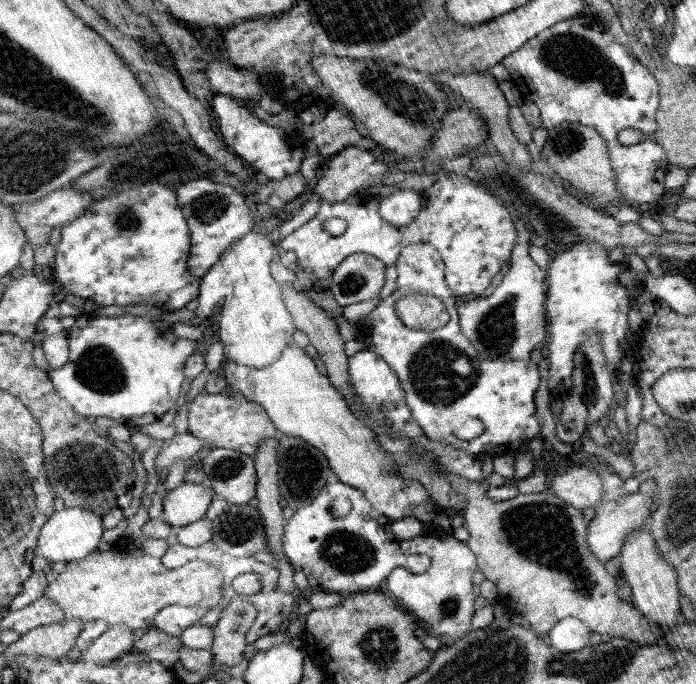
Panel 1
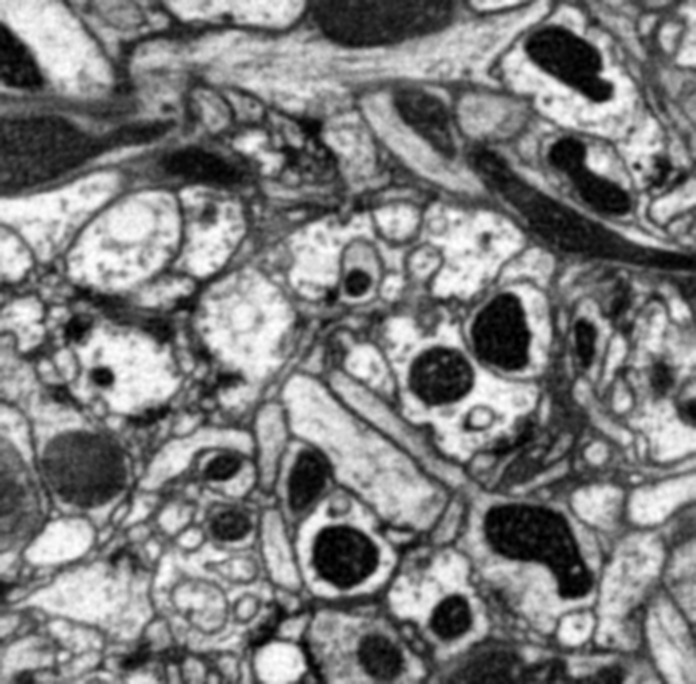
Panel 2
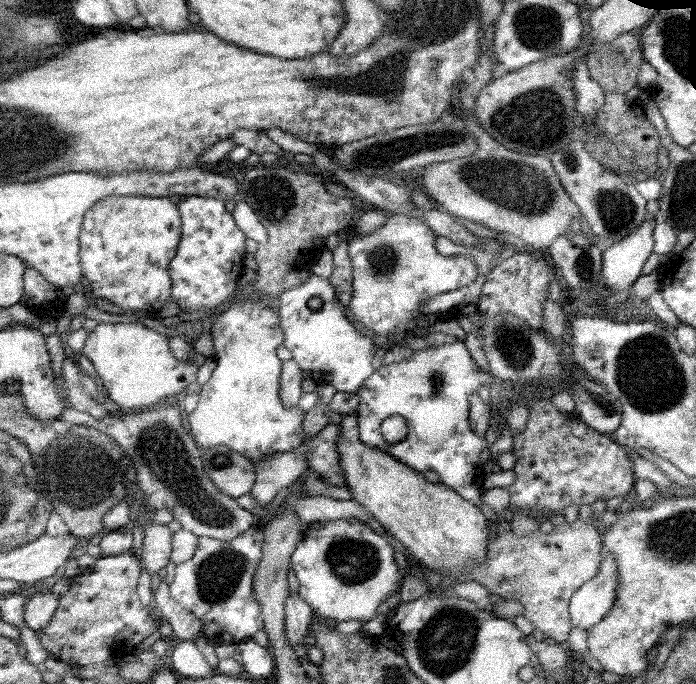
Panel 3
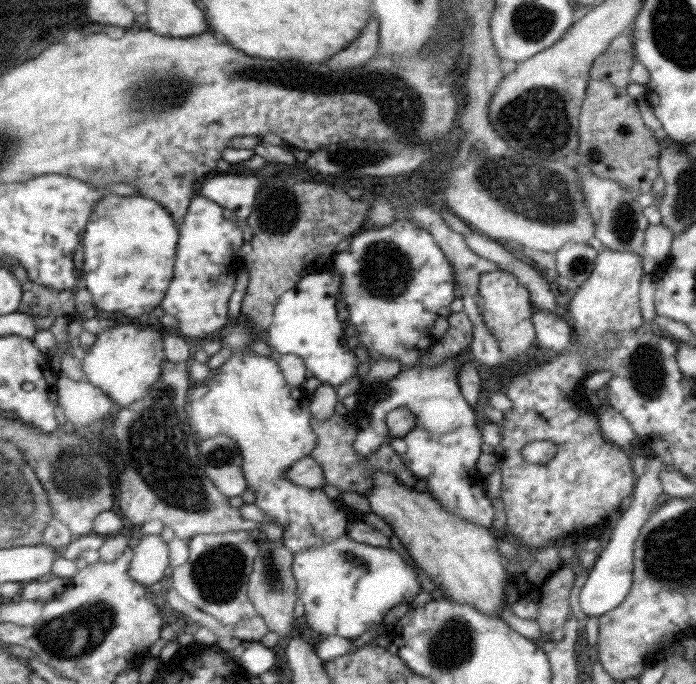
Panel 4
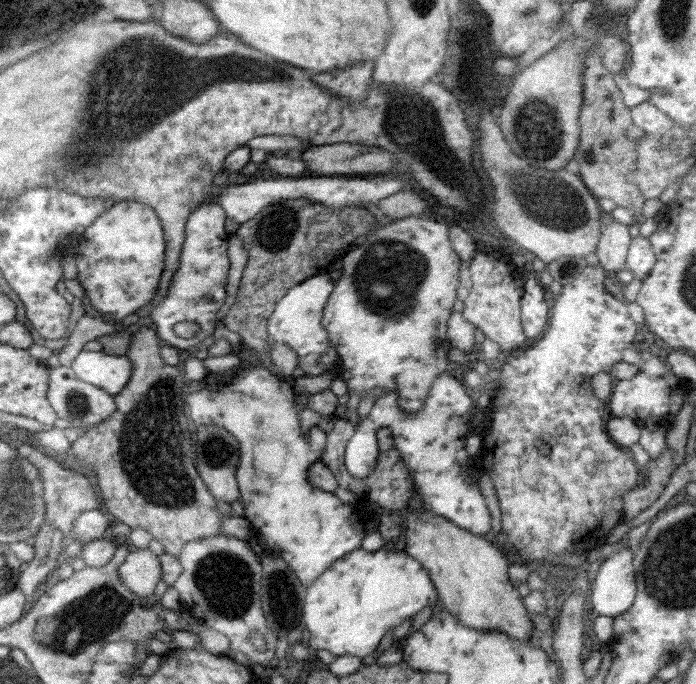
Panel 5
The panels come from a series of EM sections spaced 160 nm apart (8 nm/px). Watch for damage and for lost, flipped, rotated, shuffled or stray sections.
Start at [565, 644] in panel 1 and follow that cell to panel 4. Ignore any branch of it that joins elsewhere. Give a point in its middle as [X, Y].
[610, 578]

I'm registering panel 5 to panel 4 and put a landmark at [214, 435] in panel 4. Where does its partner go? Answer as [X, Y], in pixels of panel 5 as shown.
[209, 435]

